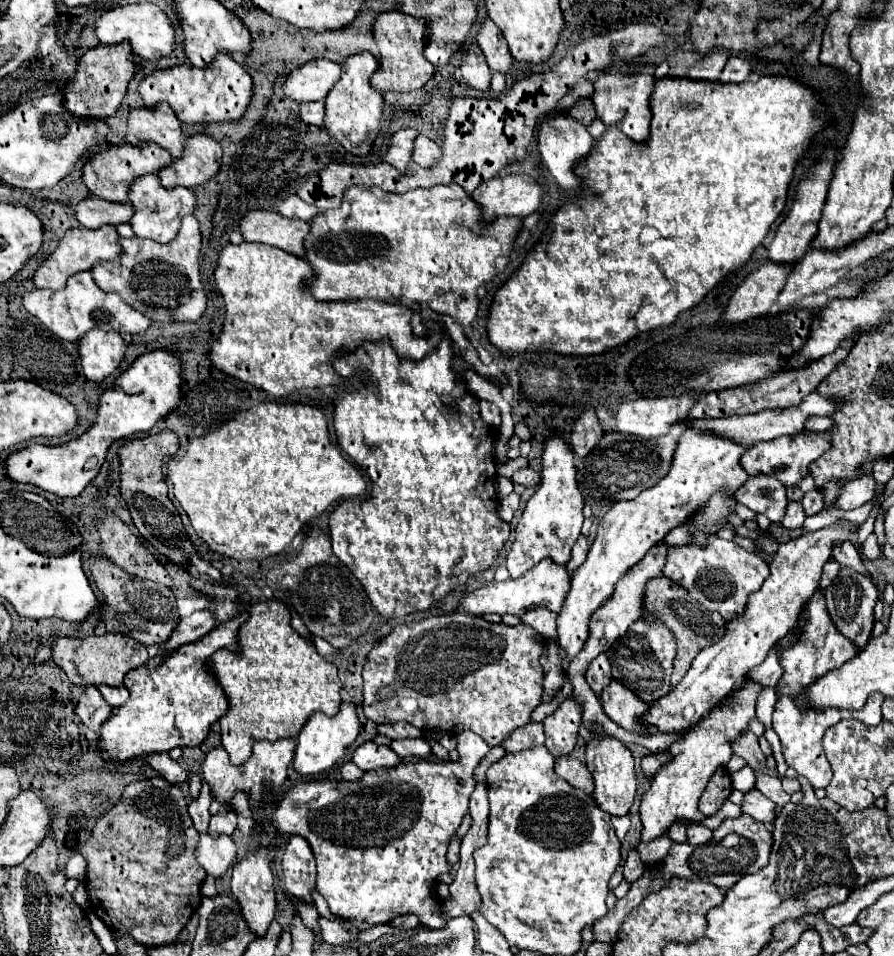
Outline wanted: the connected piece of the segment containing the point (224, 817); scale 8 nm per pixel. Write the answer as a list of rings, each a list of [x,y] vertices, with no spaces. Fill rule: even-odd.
[[[220,810],[218,814],[214,814],[210,818],[210,826],[208,826],[208,834],[226,834],[230,836],[236,830],[236,812],[232,810]]]

